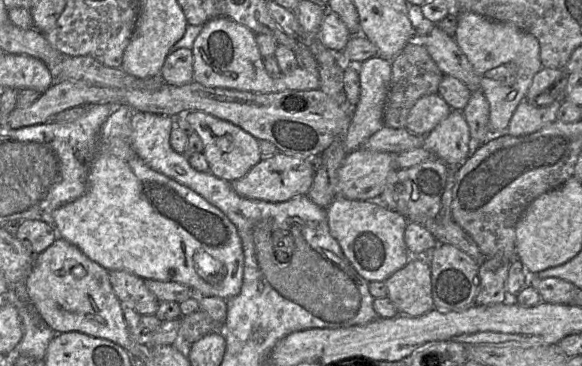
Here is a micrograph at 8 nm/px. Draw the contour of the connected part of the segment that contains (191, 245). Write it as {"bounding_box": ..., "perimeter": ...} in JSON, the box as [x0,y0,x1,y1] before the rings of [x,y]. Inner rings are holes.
{"bounding_box":[52,105,244,300],"perimeter":[[[121,105],[102,124],[98,148],[88,167],[86,192],[75,201],[57,208],[52,214],[54,227],[59,237],[77,246],[88,258],[108,271],[124,270],[143,279],[178,282],[194,289],[198,296],[220,297],[225,300],[237,296],[241,291],[243,283],[244,253],[236,226],[220,209],[207,202],[202,196],[177,181],[151,169],[139,158],[131,143],[131,119],[135,113],[136,111],[133,108]]]}

